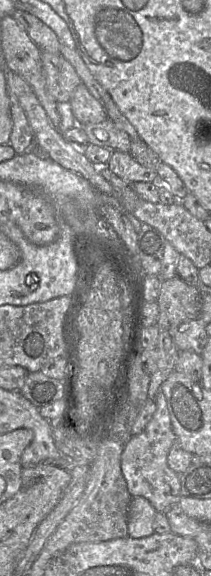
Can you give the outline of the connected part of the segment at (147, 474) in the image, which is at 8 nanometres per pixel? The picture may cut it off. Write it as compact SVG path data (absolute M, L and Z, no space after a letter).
M161 390L154 401L156 411L145 429L140 434L132 436L124 445L121 454L121 471L132 497L144 497L157 512L166 513L172 505L179 504L182 497L179 474L167 464L167 456L176 441L176 435L172 428L166 398Z

